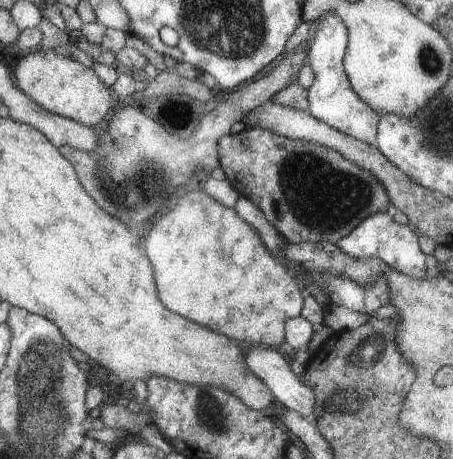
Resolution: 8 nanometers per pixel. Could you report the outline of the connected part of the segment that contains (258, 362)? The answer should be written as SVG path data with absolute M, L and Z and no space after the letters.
M246 346L247 367L267 384L284 408L299 412L315 424L314 391L298 378L286 358L272 347Z

